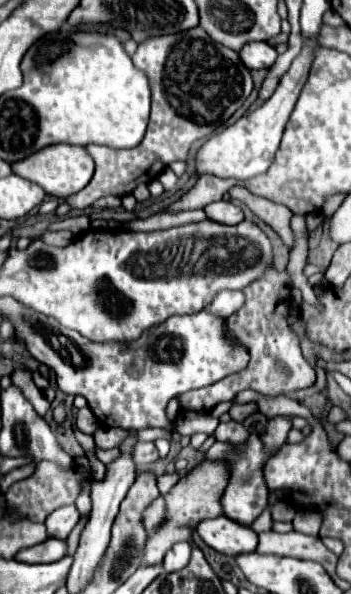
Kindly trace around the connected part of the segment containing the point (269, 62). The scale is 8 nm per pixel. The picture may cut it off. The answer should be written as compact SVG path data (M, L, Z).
M253 42L251 46L243 46L243 50L239 52L243 56L243 64L247 68L271 68L279 54L273 46L269 46L267 42Z

